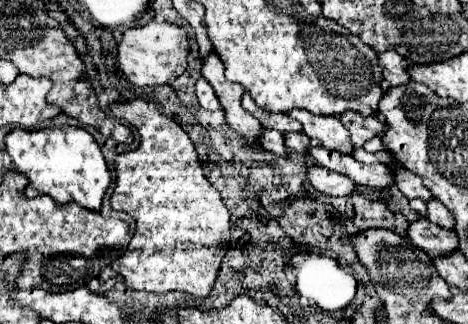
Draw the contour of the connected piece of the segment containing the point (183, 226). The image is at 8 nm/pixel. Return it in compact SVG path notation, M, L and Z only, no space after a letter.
M137 98L131 102L109 104L109 110L113 112L113 116L129 122L141 136L141 144L137 150L115 156L117 182L111 194L111 208L131 214L137 222L137 230L127 250L123 250L121 254L109 256L111 268L123 276L125 286L129 290L147 290L157 294L163 294L169 290L181 290L197 298L207 296L217 276L219 264L225 256L225 248L229 244L229 236L231 236L229 210L221 202L219 192L203 176L191 138L175 120L163 114L159 104Z

